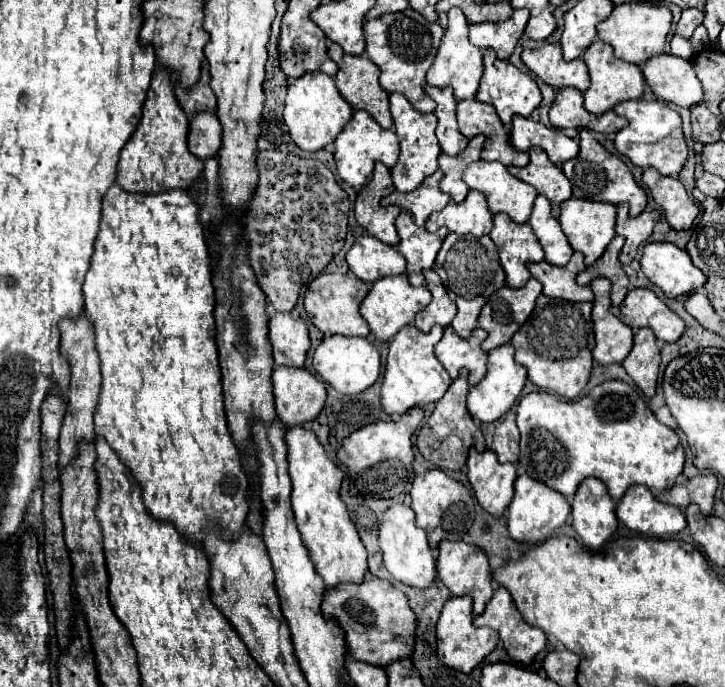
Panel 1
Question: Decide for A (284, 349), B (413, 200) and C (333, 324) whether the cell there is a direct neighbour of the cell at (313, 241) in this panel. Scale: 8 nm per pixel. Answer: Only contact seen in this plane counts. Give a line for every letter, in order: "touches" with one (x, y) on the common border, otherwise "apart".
A: touches (285, 311)
B: apart
C: touches (316, 277)

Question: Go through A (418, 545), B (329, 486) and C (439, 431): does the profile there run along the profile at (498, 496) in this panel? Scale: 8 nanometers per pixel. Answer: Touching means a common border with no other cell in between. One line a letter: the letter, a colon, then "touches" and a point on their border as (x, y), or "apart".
A: apart
B: apart
C: touches (467, 458)

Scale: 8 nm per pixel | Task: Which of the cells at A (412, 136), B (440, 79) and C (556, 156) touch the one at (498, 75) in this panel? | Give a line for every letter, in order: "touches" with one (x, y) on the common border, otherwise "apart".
A: apart
B: touches (482, 74)
C: touches (514, 116)

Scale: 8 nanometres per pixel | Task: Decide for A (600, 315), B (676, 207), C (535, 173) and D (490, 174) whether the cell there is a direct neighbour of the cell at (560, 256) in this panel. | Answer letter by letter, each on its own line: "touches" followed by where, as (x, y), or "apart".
A: apart
B: apart
C: touches (550, 203)
D: touches (532, 208)

